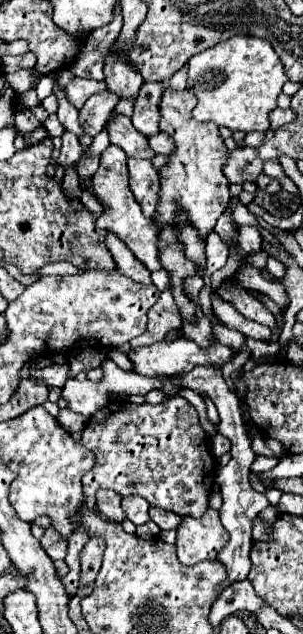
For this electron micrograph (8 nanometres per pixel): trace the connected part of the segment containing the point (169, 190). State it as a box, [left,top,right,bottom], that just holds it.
[154,87,230,321]

